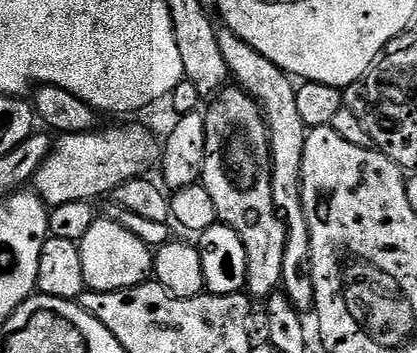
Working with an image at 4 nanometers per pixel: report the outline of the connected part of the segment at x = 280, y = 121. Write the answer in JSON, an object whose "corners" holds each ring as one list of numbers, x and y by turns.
{"corners":[[226,28,216,29,217,44,221,46,221,56,225,56,227,73,234,85,244,90,259,106,263,118,267,121,267,131,271,141,271,187,273,204,281,212,284,226,287,227,285,240,285,268,283,269,282,293,300,314,307,316,314,311,315,293,311,279,311,245,309,244,309,226,301,204,301,160,305,152,305,140,308,128,303,125,297,112,296,83,277,64,265,60,245,40,241,40,233,31]]}

